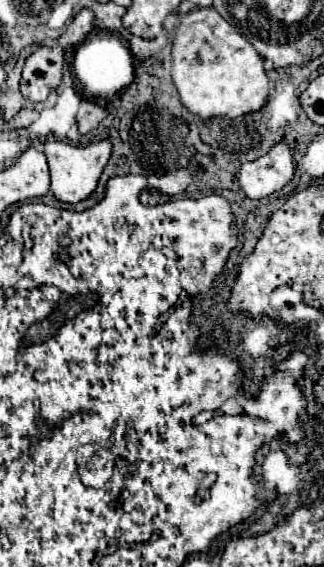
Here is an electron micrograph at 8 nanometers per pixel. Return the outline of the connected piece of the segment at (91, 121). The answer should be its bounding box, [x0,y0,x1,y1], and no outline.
[76,99,108,135]

